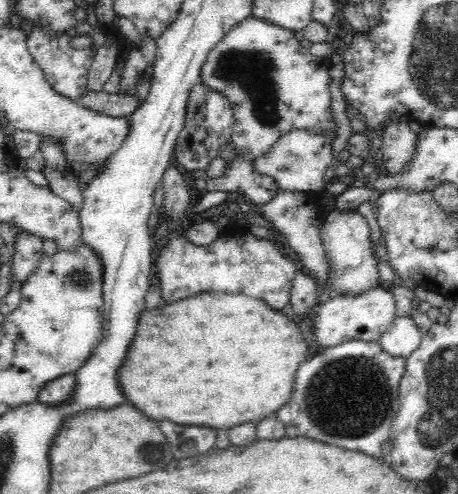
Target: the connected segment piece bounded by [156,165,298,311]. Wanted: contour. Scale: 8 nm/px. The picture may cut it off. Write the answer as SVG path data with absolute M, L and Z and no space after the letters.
M169 165L162 176L163 205L161 212L165 216L165 223L170 228L169 241L160 251L157 258L158 286L160 296L165 304L172 304L178 300L196 296L200 292L223 292L224 294L244 294L262 299L268 306L281 311L290 302L290 292L298 270L294 263L284 257L280 249L268 241L257 239L247 230L232 238L228 234L219 237L208 246L201 247L190 242L179 231L180 219L192 208L194 197L188 191L182 173L174 166Z

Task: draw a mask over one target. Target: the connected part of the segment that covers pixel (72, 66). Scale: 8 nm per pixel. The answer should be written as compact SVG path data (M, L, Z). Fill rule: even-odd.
M84 21L79 25L71 26L65 31L52 33L48 29L44 30L41 26L33 26L27 28L27 49L33 56L36 64L40 65L40 69L44 73L44 77L49 84L54 88L54 91L61 96L66 96L71 100L80 99L87 92L87 73L93 61L94 48L106 46L106 33L114 25L103 27L92 27L88 21ZM77 34L89 34L93 38L93 49L73 49L70 45L70 40Z

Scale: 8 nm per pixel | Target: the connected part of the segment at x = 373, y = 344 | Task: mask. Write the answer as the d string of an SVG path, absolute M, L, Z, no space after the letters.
M347 340L328 350L322 350L314 358L300 364L292 386L290 402L278 410L276 418L286 426L298 428L298 434L345 450L360 451L376 459L384 458L382 443L389 438L392 421L400 408L399 382L406 371L406 359L388 354L378 340Z

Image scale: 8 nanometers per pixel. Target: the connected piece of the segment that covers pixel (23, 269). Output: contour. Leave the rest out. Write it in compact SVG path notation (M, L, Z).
M25 231L16 236L11 264L11 289L19 289L24 280L32 276L38 268L40 258L44 254L42 240L42 237Z

